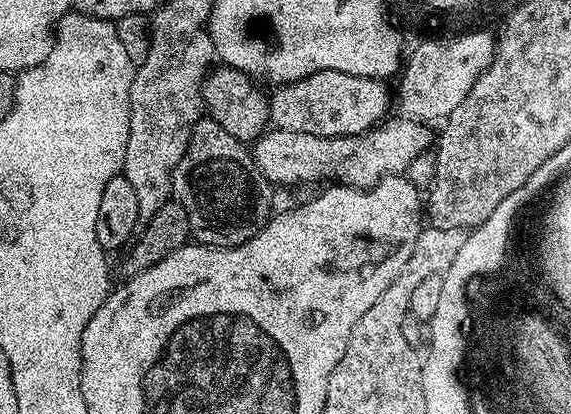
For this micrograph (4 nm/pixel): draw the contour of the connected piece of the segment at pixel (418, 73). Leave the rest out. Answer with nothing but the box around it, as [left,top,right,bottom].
[395,28,495,124]

